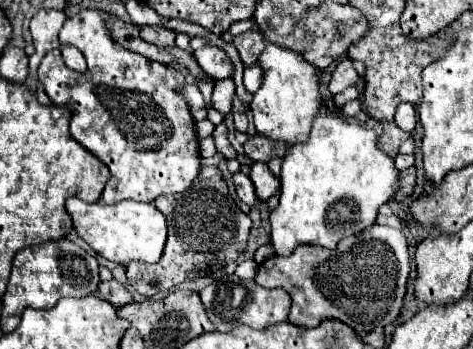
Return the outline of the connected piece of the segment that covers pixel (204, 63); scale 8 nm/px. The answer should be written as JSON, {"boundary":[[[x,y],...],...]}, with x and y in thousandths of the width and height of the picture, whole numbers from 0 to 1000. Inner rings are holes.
{"boundary":[[[433,129],[425,140],[416,140],[412,169],[421,181],[421,192],[446,221],[446,226],[476,226],[493,215],[493,181],[484,175],[480,152],[467,146],[463,135],[450,129]]]}

